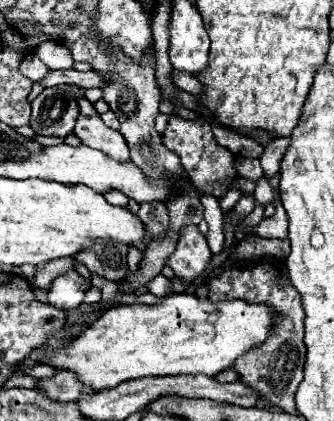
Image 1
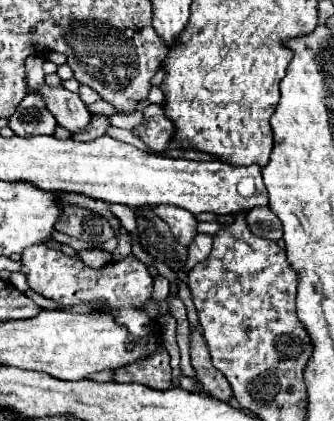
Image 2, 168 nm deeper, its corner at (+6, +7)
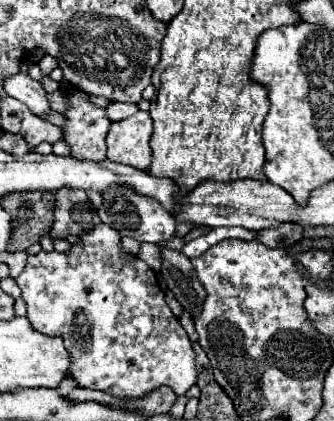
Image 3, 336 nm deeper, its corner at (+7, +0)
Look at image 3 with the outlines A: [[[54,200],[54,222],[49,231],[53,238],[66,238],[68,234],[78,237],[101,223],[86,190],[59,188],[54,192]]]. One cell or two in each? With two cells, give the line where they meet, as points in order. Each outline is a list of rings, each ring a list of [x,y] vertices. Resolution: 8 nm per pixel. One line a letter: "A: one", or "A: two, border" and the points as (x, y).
A: one

